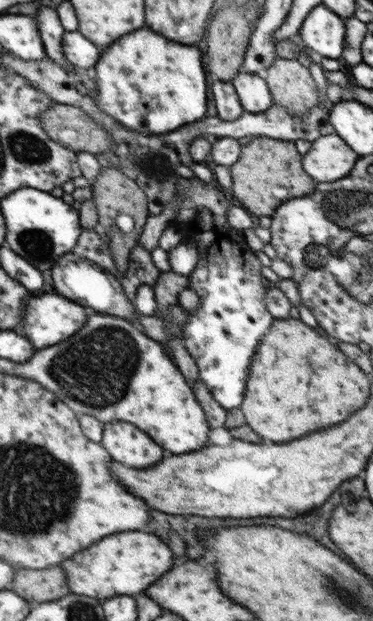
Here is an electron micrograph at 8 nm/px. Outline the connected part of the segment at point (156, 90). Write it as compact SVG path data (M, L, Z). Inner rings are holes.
M139 29L123 35L101 51L95 64L98 107L125 128L143 134L169 133L189 122L206 118L207 79L203 70L203 52L195 45L183 45L165 39L163 35Z

